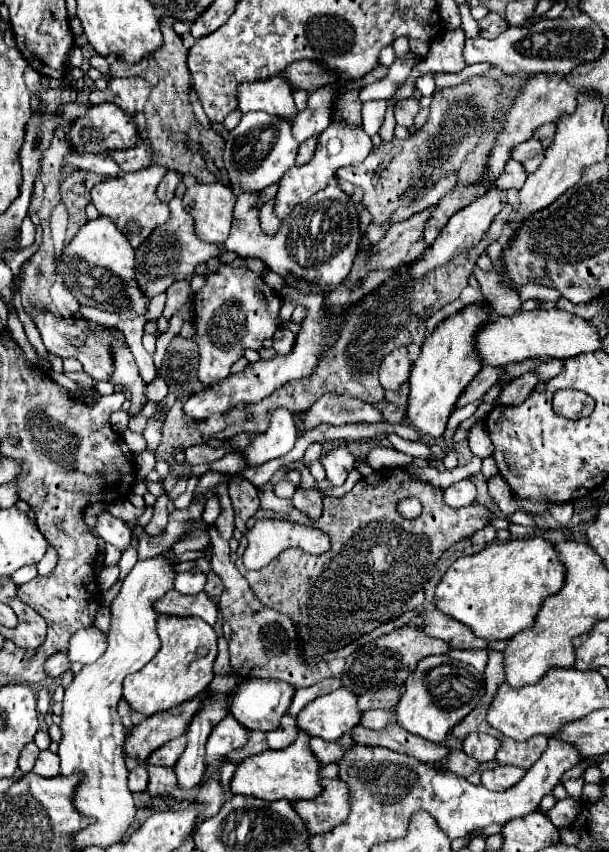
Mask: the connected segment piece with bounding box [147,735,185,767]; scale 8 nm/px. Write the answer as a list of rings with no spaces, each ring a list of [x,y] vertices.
[[[185,735],[173,739],[173,741],[167,741],[163,747],[153,751],[151,757],[147,759],[147,765],[173,767],[177,763],[177,759],[181,757],[181,751],[185,751]]]

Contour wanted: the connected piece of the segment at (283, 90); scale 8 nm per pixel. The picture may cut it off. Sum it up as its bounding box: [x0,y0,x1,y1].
[239,75,297,119]

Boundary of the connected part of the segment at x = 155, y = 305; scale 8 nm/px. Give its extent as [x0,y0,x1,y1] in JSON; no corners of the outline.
[146,293,166,323]

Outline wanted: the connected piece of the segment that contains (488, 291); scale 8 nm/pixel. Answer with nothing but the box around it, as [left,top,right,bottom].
[475,267,521,315]

